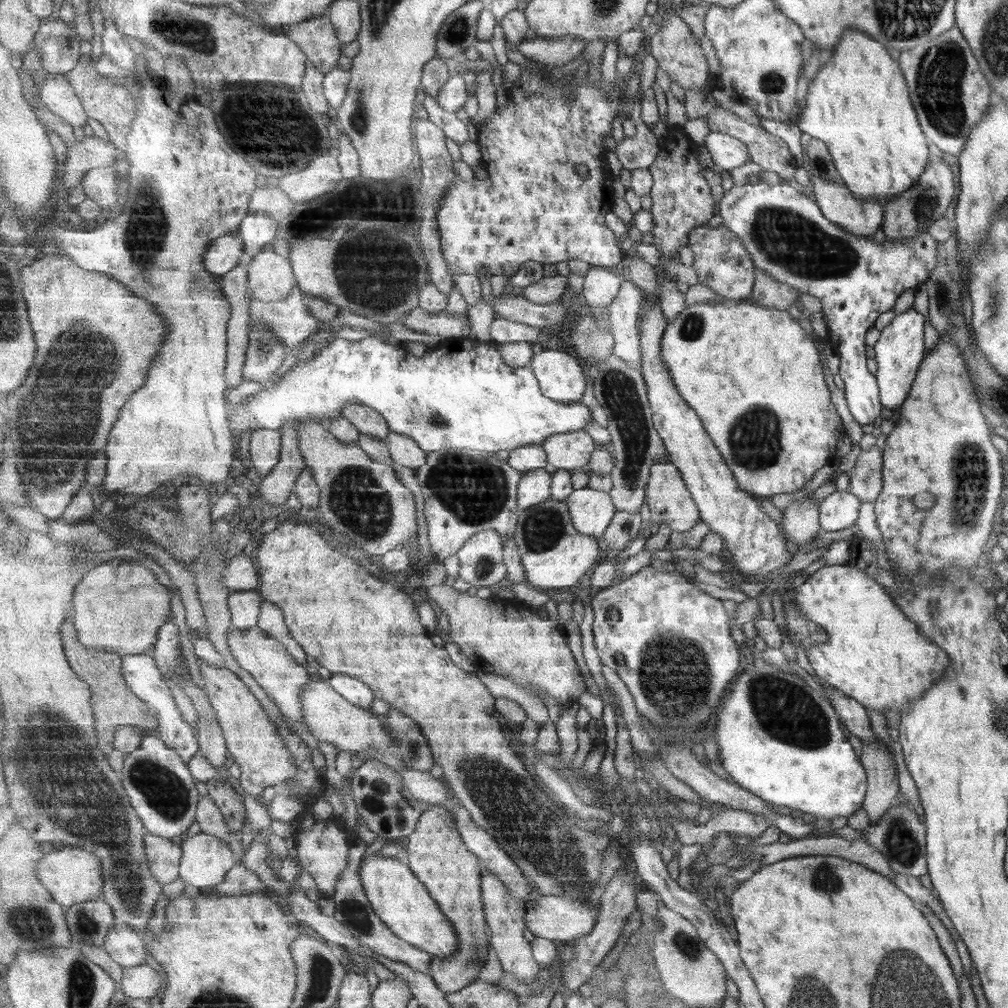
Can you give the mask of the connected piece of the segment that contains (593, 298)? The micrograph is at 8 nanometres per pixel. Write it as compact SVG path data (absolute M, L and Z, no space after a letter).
M590 267L588 273L583 276L584 300L589 307L608 308L617 298L622 287L622 277L618 271L605 267Z

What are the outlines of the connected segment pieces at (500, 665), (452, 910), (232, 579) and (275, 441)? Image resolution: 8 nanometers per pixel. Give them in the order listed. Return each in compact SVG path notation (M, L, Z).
M445 584L427 587L426 591L428 597L448 616L448 638L458 644L477 669L510 678L536 697L531 685L537 685L539 689L548 692L560 707L577 701L587 691L585 680L558 621L535 616L535 628L531 628L529 620L519 616L519 608L513 610L511 606L499 604L491 598L483 600L479 596L469 596L467 592L457 592L453 585Z
M444 805L429 806L420 818L416 831L407 837L408 865L428 888L460 934L460 948L455 956L435 957L431 964L431 978L446 994L460 992L477 981L477 976L489 960L489 934L483 916L482 868L480 857L468 849L464 837L456 827L456 816Z
M247 552L233 553L229 558L225 583L233 591L256 591L261 584L258 568L253 566Z
M260 428L251 433L251 468L260 478L267 477L279 465L281 449L280 430Z

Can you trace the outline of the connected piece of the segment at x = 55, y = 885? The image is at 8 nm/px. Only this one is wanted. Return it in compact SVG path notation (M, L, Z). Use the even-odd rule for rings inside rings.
M65 848L53 854L47 854L37 866L39 880L53 892L53 898L65 908L97 900L104 894L104 873L100 858L83 848Z

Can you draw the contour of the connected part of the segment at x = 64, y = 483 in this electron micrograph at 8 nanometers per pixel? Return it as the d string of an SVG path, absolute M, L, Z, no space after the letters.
M51 253L51 256L45 256L45 258L39 258L37 262L33 260L31 266L23 268L21 274L23 274L23 282L25 282L25 298L29 300L29 314L31 314L31 320L33 320L33 330L37 332L37 360L35 360L35 366L31 368L29 372L29 380L25 380L23 388L13 392L9 396L9 420L11 420L11 438L15 442L15 450L17 450L17 456L21 460L27 460L23 462L25 464L25 470L29 472L21 472L23 476L23 482L27 484L27 496L31 502L31 506L40 512L45 518L49 520L62 519L67 511L67 507L71 504L72 498L75 493L83 487L89 488L87 484L88 474L87 468L92 463L93 458L98 454L104 453L107 444L109 444L109 435L112 434L113 426L119 419L119 413L121 409L128 402L129 397L133 396L134 392L137 392L142 386L145 386L148 379L149 369L156 359L158 350L165 342L166 334L170 331L168 322L160 315L160 312L145 298L140 296L133 296L121 281L113 280L109 278L104 272L87 272L83 268L79 268L77 262L75 262L71 256L67 253Z

